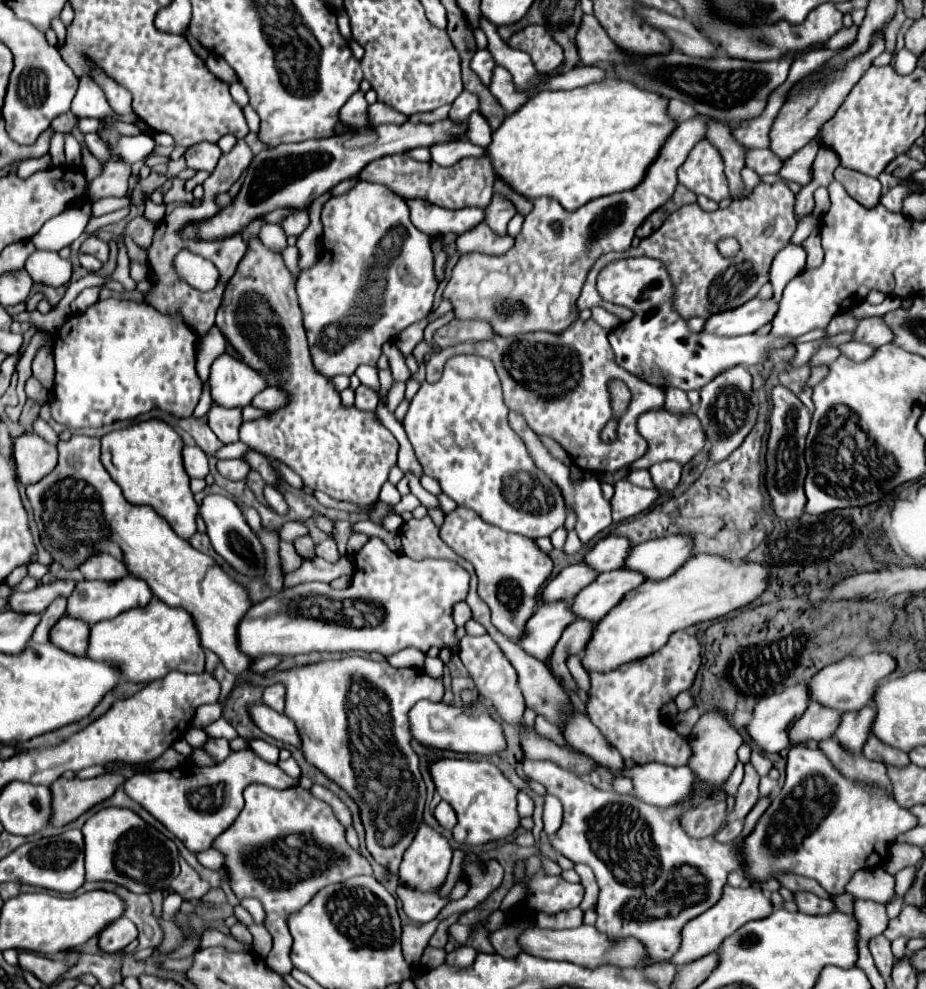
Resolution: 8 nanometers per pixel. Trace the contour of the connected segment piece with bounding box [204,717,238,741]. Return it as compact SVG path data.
M220 717L218 721L214 721L214 723L210 723L208 727L204 727L204 731L206 731L210 737L224 737L224 739L228 739L228 741L232 741L232 739L238 737L236 729L234 729L224 717Z

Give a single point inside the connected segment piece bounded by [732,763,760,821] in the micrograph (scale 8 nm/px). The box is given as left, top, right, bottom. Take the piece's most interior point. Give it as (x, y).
(748, 795)

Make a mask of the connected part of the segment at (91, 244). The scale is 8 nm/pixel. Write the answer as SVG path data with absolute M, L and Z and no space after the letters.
M90 235L82 245L80 245L80 253L90 253L96 259L100 259L102 263L108 261L108 243L104 243L102 239L98 239L96 235Z

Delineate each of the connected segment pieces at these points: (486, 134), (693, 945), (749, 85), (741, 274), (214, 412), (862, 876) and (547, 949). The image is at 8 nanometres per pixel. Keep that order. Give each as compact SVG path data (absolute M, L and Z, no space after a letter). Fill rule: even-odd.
M474 111L470 117L468 117L468 129L466 129L466 139L472 141L474 145L480 145L480 147L486 147L490 143L490 125L486 121L486 117L480 113L480 111Z
M724 887L724 895L722 899L710 907L708 911L704 911L702 915L694 917L694 921L688 921L682 929L682 943L678 947L678 951L668 959L668 963L672 963L674 967L682 967L690 961L696 961L708 953L714 953L718 949L718 945L736 929L740 929L744 923L754 921L754 919L762 919L772 911L772 903L770 899L758 891L756 887Z
M584 15L582 19L582 25L578 29L578 37L576 37L576 45L578 45L578 51L580 51L580 57L582 57L582 63L584 65L594 65L594 63L600 63L600 61L608 61L614 65L614 77L616 79L622 79L622 81L630 81L632 85L636 85L638 89L642 91L650 91L650 93L658 93L662 97L668 97L668 99L680 99L684 103L690 103L694 105L694 109L698 113L704 113L704 115L710 115L714 117L716 121L722 121L722 125L726 125L728 129L736 129L738 125L742 125L744 121L752 121L756 117L762 115L762 111L766 109L766 103L768 103L768 95L786 81L788 77L788 71L790 71L790 65L794 63L794 59L802 57L804 53L808 51L816 51L816 49L838 49L850 41L854 41L856 37L856 31L858 27L850 27L850 29L840 29L834 37L830 37L830 41L822 43L822 45L814 45L812 49L806 49L806 51L796 51L796 53L786 53L778 59L772 59L772 61L746 61L746 59L734 59L734 57L728 57L728 55L716 55L716 57L690 57L686 53L680 53L678 49L670 49L666 53L656 53L656 55L636 55L636 53L628 53L624 49L620 49L610 37L608 33L604 31L604 27L600 25L600 21L594 17L594 15Z
M782 181L774 185L758 185L750 197L742 201L732 201L726 209L702 211L696 203L684 205L674 211L652 235L644 237L638 247L630 247L622 253L606 253L590 269L586 285L576 301L578 309L604 307L618 315L620 321L630 321L634 313L628 307L612 307L604 301L596 289L596 277L610 261L628 259L628 257L652 257L664 263L672 285L674 299L672 305L680 317L708 317L710 313L720 313L732 307L738 307L754 299L760 287L768 281L768 271L774 255L790 241L796 231L796 213L794 213L794 193ZM724 237L734 237L740 243L740 251L734 257L724 257L718 251L718 241Z
M214 403L208 411L208 425L222 443L238 441L238 429L242 425L242 409L228 409Z
M882 867L863 868L857 871L845 887L855 898L885 904L894 897L896 879Z
M532 925L526 931L522 931L516 941L518 941L520 949L528 955L542 957L542 959L570 961L570 963L576 963L582 967L598 967L598 965L606 965L606 963L614 963L618 967L636 967L646 957L644 949L642 949L642 945L638 945L638 941L626 939L626 941L610 943L606 935L598 933L596 927L588 927L588 925L580 925L576 929L562 929L562 931L542 929L538 925Z

